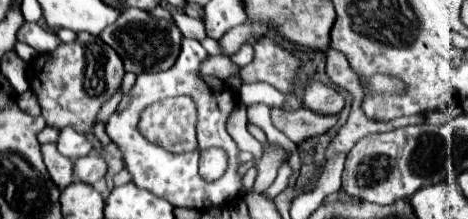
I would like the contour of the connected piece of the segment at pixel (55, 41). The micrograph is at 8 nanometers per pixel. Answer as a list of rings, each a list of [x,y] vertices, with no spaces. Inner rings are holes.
[[[25,21],[18,36],[18,41],[37,48],[41,54],[53,52],[55,48],[59,48],[63,44],[61,38],[53,30],[45,30],[45,28],[41,28],[39,24],[33,22]]]

